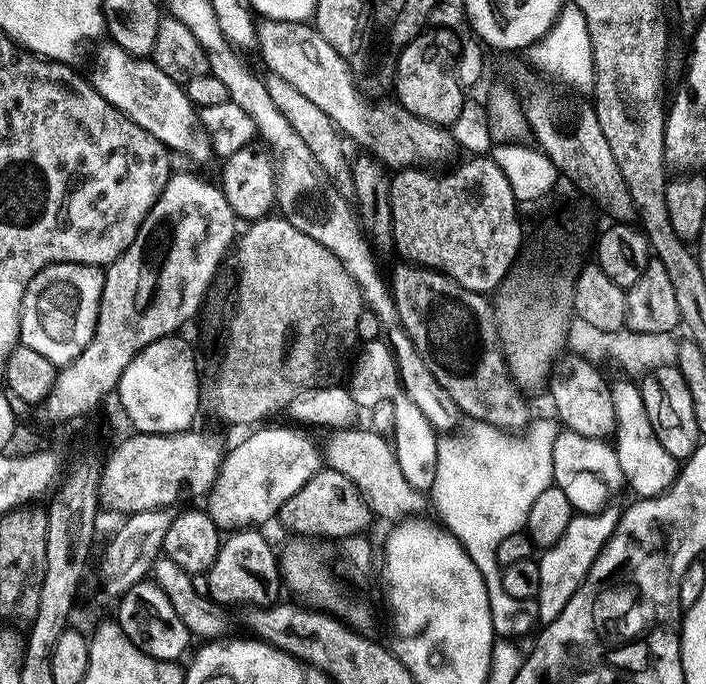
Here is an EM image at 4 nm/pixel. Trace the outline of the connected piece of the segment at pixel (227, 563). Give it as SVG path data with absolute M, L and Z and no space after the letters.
M238 530L220 545L214 566L206 573L210 582L208 596L216 605L248 604L252 608L270 608L281 599L282 568L260 530Z

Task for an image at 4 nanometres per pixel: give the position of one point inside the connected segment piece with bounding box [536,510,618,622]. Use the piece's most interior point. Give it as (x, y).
(566, 563)

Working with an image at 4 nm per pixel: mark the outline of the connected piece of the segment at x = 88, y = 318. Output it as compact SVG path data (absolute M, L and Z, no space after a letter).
M51 264L32 281L24 295L20 317L20 338L23 347L50 358L57 366L68 364L92 341L98 322L104 273L91 264Z

